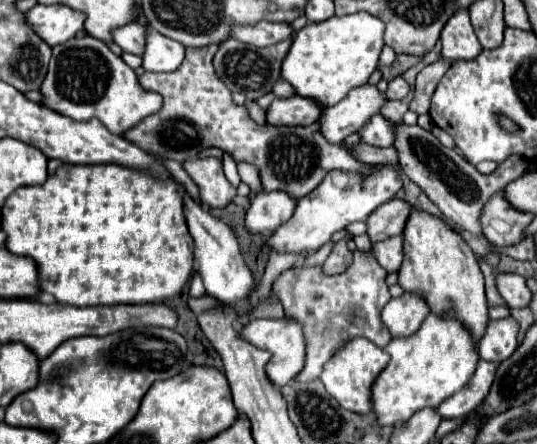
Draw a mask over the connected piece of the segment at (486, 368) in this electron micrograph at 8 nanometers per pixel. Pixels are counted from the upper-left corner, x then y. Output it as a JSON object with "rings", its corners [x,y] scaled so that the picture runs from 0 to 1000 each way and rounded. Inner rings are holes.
{"rings":[[[890,811],[890,829],[879,847],[879,856],[857,878],[849,883],[838,901],[827,901],[812,928],[823,937],[823,946],[849,946],[860,941],[875,928],[883,928],[898,901],[905,896],[916,860],[920,860],[920,838],[924,838],[920,815],[905,815],[905,811]]]}

